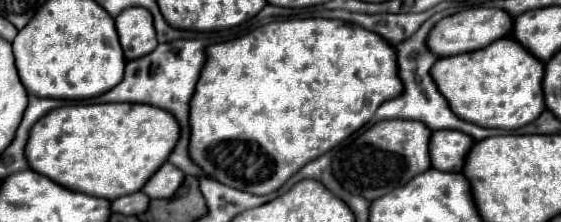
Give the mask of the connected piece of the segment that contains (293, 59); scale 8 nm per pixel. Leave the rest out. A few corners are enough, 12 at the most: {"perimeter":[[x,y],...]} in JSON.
{"perimeter":[[343,20],[207,46],[189,154],[279,190],[401,96]]}

